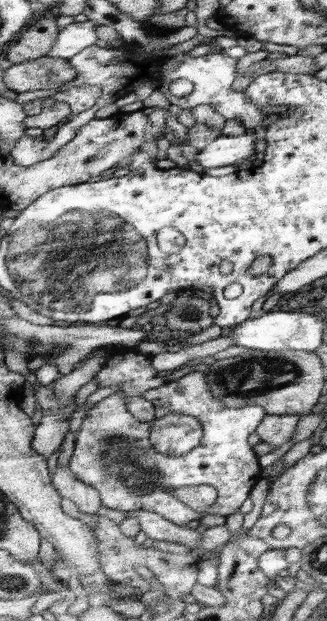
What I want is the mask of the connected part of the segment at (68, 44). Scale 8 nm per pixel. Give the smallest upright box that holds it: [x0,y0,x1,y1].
[48,19,98,60]

